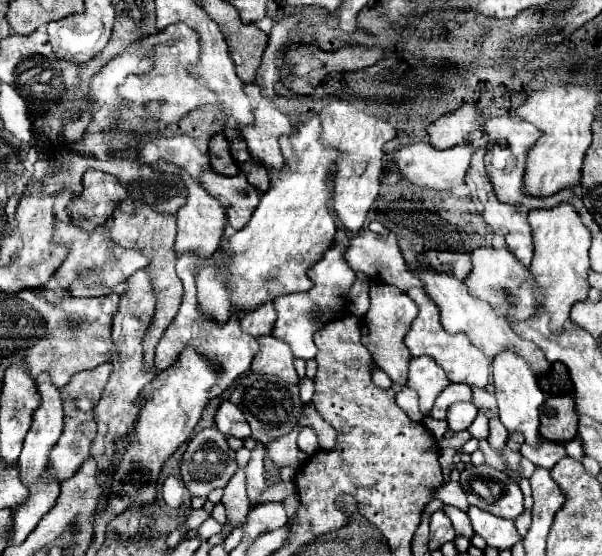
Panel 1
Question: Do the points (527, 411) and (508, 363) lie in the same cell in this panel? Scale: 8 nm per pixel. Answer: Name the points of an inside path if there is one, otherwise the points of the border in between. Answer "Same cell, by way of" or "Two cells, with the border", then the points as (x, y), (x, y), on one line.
Same cell, by way of (519, 385)

